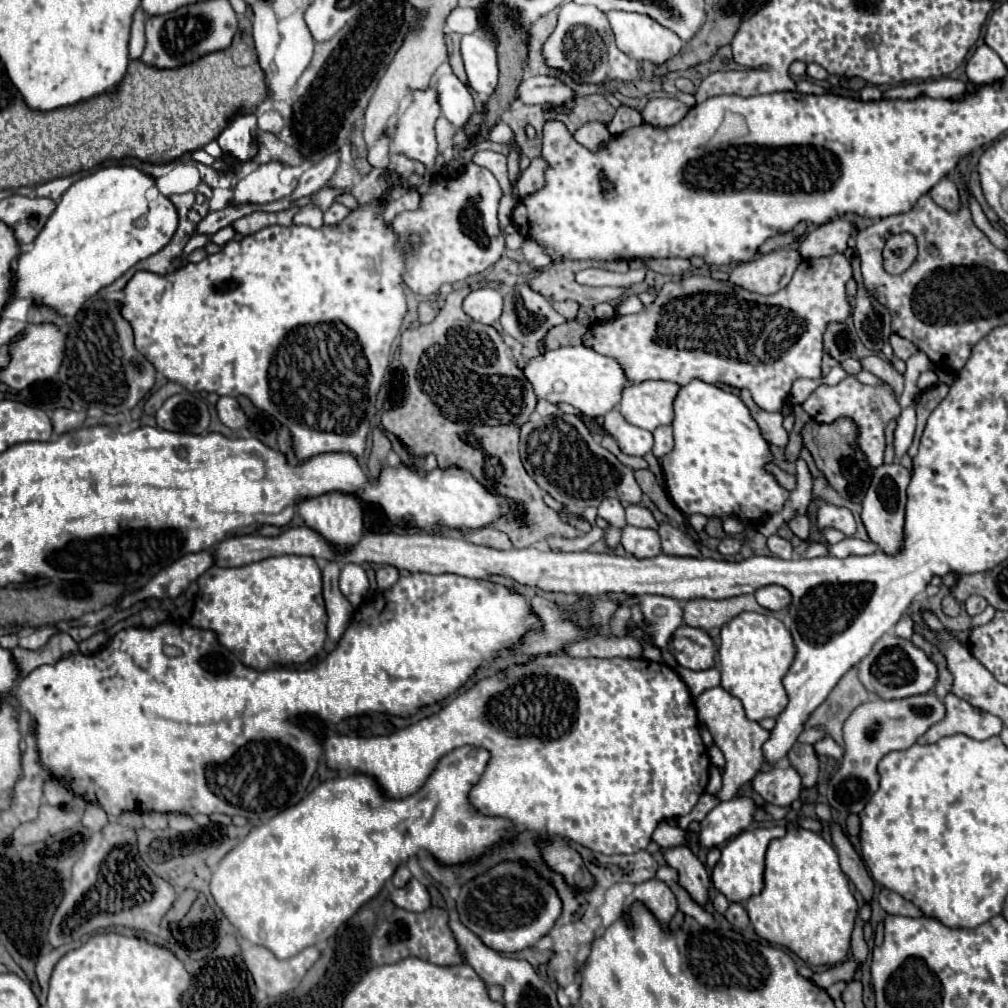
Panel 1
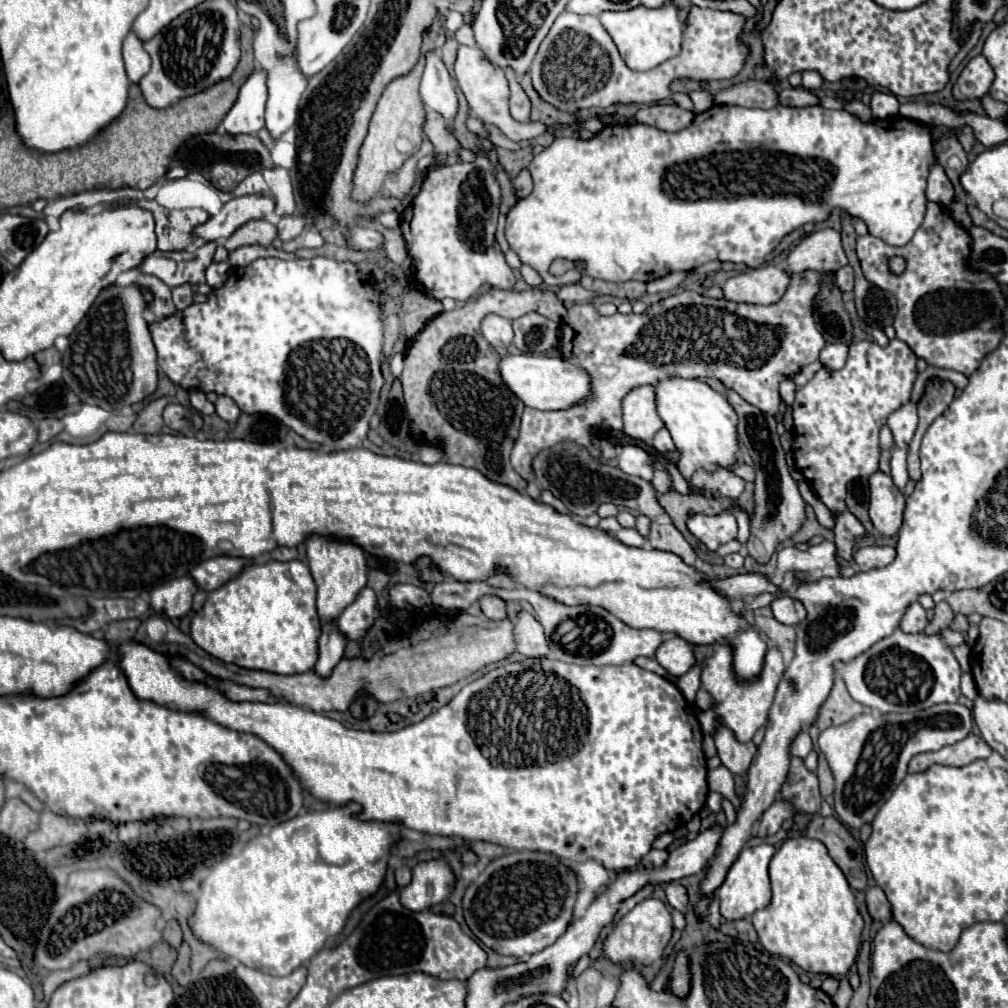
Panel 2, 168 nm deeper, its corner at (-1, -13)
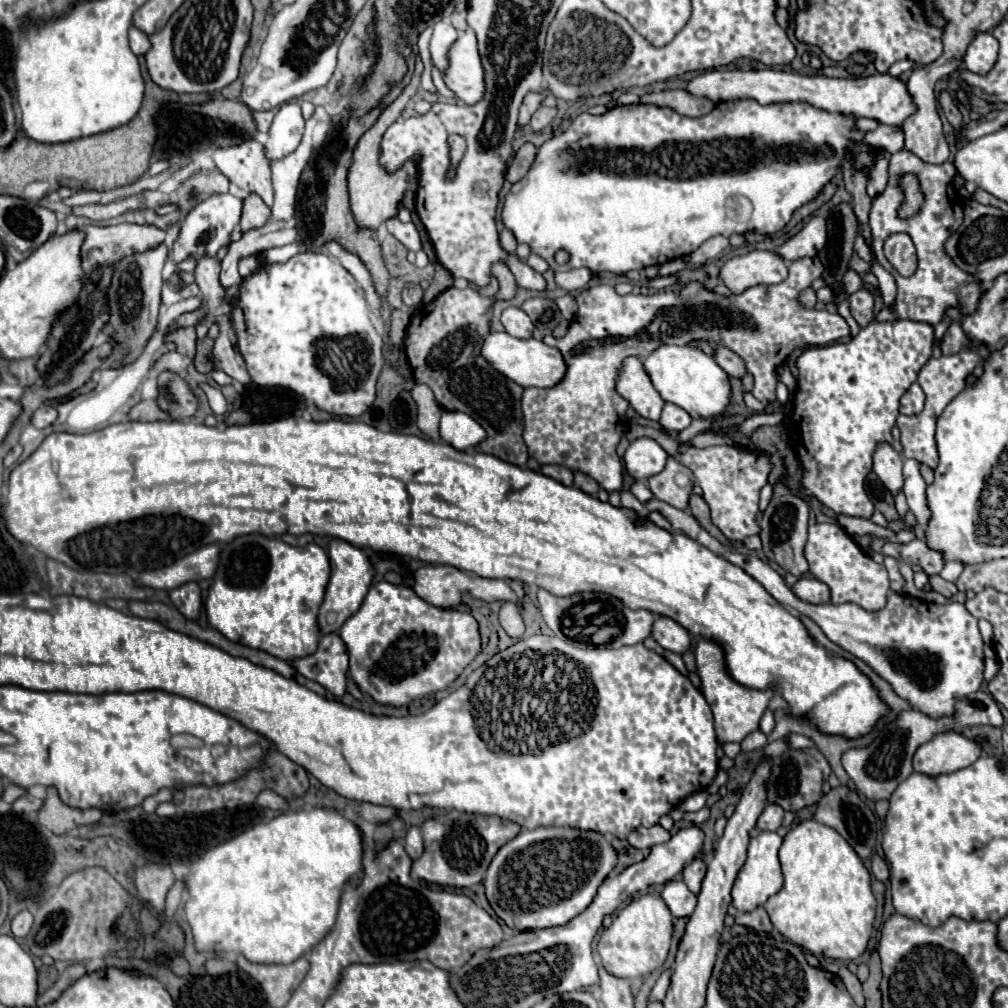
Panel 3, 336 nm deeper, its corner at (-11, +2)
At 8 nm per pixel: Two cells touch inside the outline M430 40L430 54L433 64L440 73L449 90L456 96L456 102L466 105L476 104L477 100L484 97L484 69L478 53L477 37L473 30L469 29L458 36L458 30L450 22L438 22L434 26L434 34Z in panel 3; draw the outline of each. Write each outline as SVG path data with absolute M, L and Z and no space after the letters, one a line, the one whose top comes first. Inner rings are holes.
M438 22L430 40L430 54L433 64L440 73L448 66L447 52L452 43L458 39L458 30L450 22Z
M473 30L462 32L447 52L448 66L443 80L456 96L456 102L476 104L484 97L484 69L478 53L477 37Z

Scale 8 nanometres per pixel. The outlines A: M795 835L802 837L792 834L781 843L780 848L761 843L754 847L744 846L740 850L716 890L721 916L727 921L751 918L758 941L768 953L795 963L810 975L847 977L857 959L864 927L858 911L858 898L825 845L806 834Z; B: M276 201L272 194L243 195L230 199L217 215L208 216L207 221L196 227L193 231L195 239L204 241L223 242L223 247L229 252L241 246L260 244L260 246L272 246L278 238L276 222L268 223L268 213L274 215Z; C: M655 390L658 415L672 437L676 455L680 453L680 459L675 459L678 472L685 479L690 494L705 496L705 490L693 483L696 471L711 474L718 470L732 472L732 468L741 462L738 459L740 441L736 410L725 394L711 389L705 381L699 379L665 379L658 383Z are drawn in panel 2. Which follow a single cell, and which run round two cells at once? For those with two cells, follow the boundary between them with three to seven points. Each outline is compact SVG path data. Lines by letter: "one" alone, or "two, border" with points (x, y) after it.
A: two, border (777, 848), (768, 863), (768, 879), (770, 882), (769, 902), (759, 908), (751, 917)
B: two, border (267, 219), (252, 219), (244, 222), (224, 242)
C: one

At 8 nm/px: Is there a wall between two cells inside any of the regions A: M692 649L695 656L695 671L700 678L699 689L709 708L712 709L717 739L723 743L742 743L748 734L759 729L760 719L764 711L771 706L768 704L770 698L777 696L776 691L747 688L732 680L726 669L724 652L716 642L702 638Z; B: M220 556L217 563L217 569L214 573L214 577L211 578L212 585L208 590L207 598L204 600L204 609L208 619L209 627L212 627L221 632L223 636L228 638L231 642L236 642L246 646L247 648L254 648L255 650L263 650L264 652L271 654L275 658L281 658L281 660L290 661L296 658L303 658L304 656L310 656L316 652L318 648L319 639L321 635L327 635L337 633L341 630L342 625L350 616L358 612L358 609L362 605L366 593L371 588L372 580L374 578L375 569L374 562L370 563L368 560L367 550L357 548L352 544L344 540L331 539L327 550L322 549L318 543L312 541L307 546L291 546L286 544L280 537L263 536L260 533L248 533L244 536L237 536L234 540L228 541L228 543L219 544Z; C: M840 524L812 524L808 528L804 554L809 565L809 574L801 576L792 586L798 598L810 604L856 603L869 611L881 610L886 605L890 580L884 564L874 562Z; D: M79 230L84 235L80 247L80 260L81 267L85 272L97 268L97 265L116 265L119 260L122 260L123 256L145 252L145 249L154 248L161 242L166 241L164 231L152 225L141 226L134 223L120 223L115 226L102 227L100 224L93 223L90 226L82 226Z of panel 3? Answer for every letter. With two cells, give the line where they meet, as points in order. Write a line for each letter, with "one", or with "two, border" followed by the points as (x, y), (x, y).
A: one
B: two, border (326, 550), (329, 559), (330, 575), (323, 599), (317, 611), (316, 620), (320, 635)
C: two, border (809, 574), (823, 581), (829, 587), (831, 602)
D: one

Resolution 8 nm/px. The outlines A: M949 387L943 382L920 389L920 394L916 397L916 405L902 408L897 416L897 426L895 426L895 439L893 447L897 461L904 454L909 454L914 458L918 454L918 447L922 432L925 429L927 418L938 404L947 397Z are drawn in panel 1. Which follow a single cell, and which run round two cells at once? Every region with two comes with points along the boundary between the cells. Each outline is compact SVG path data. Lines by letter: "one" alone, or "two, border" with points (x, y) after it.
A: two, border (915, 406), (915, 429), (913, 439), (907, 449), (908, 452)

